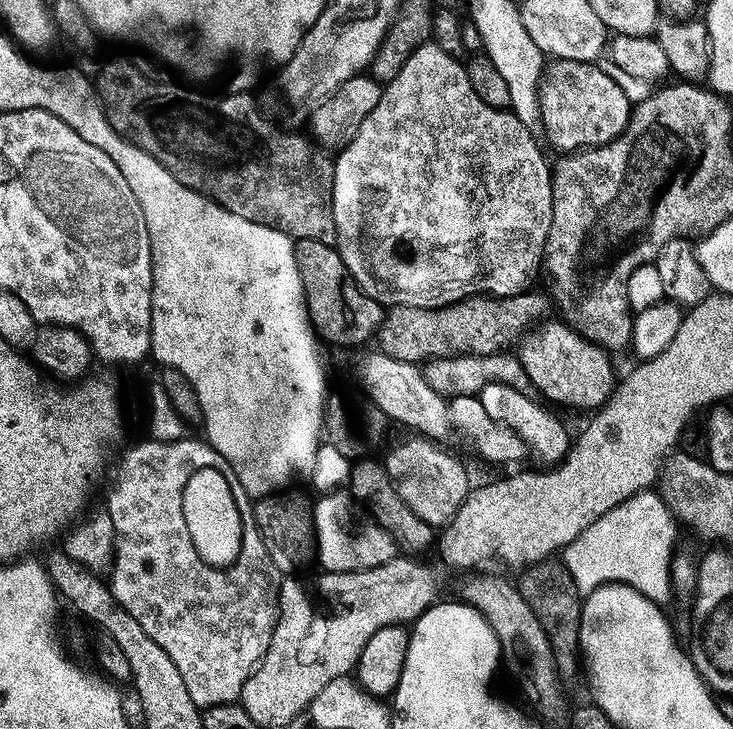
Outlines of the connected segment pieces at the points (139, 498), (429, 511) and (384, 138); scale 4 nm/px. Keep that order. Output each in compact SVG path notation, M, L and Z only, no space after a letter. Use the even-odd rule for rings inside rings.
M185 438L174 442L143 439L137 444L130 445L121 454L120 461L116 464L116 473L112 476L112 485L108 488L106 510L110 514L110 522L114 526L116 539L116 549L112 555L113 565L110 569L112 593L117 602L138 621L138 626L142 626L142 630L146 630L146 634L150 634L150 638L154 638L154 642L158 642L158 646L162 646L162 650L170 654L170 662L178 666L178 674L182 674L182 682L186 682L186 690L190 690L190 698L194 698L194 702L200 709L213 708L219 704L235 704L240 699L240 691L246 678L250 678L250 674L260 665L260 659L270 646L270 638L276 629L276 618L280 615L282 573L274 566L260 537L260 531L252 513L253 497L244 494L241 495L240 504L236 501L232 488L234 490L240 488L240 479L234 466L230 466L230 462L226 462L226 458L218 454L218 450L214 450L211 444L203 439L200 441Z
M419 434L407 435L386 459L386 467L400 487L402 498L410 502L410 510L433 526L446 526L458 514L468 497L470 483L464 464L435 441ZM440 524L440 525L439 525Z
M429 42L416 48L410 58L394 74L392 80L383 85L378 106L366 114L366 122L358 134L354 134L354 142L339 149L334 163L334 190L332 205L334 206L334 226L336 227L336 243L342 262L348 267L348 275L364 289L367 296L385 306L405 304L419 308L444 308L467 296L516 296L525 291L535 278L536 272L542 268L544 243L550 234L550 218L552 217L552 174L550 164L544 161L540 148L536 145L533 131L520 121L511 110L486 106L478 94L474 94L474 86L470 86L468 69L459 59Z

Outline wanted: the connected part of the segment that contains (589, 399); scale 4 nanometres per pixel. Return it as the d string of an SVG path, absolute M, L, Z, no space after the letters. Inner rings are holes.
M559 319L551 320L531 329L518 345L518 359L522 370L528 376L529 385L533 389L536 387L545 396L543 397L545 401L553 400L548 401L553 405L561 404L564 408L588 408L587 410L604 407L604 403L611 398L612 390L618 383L618 375L616 376L615 370L612 369L613 357L597 344L592 344L579 336L575 330Z

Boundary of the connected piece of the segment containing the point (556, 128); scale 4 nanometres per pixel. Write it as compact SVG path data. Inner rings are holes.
M549 59L544 65L544 75L540 77L540 123L542 132L557 148L557 153L571 154L582 148L597 148L609 144L622 130L626 130L632 113L633 101L628 101L624 88L608 72L599 68L599 63L586 60Z

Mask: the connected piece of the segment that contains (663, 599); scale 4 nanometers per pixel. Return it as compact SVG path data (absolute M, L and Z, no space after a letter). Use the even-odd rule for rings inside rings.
M655 491L639 492L614 506L594 522L574 542L561 549L560 562L581 593L593 592L604 584L628 584L655 604L667 605L672 590L672 557L677 521Z

